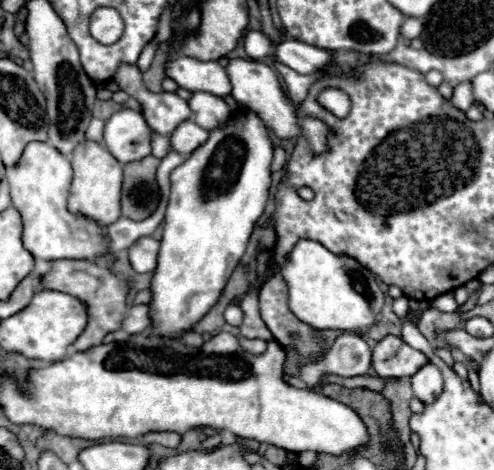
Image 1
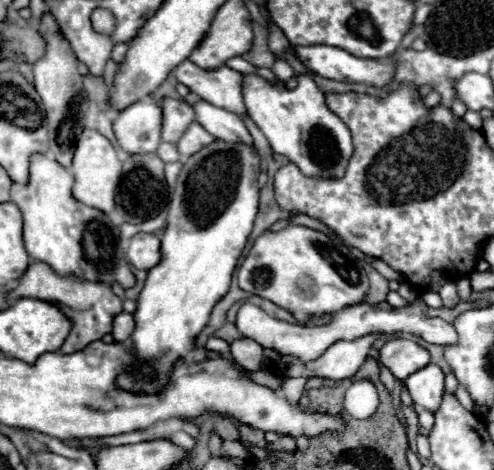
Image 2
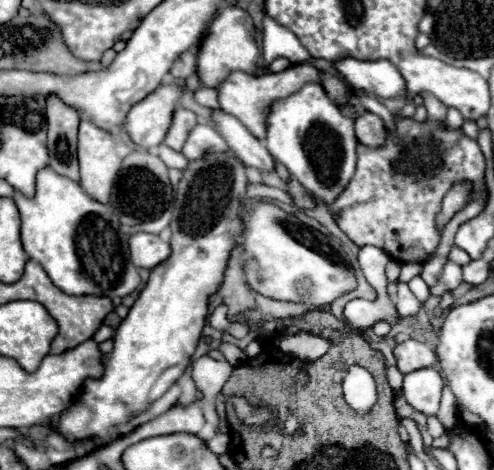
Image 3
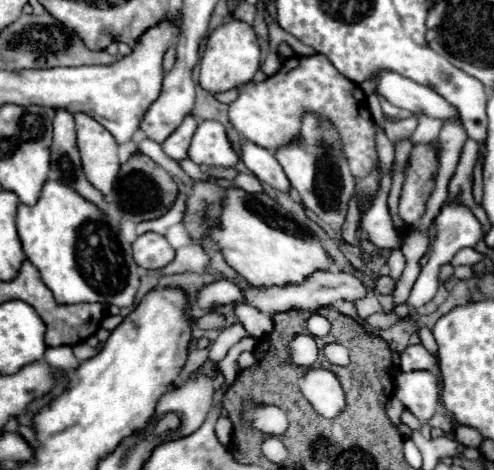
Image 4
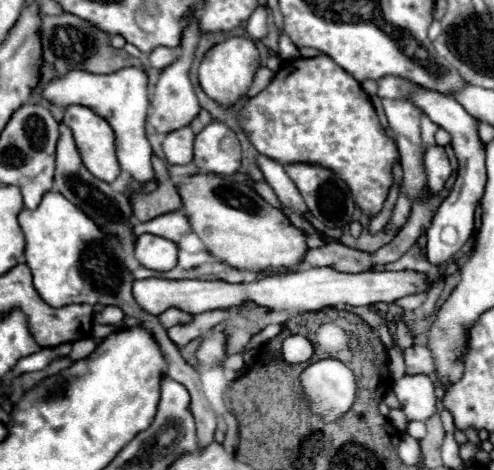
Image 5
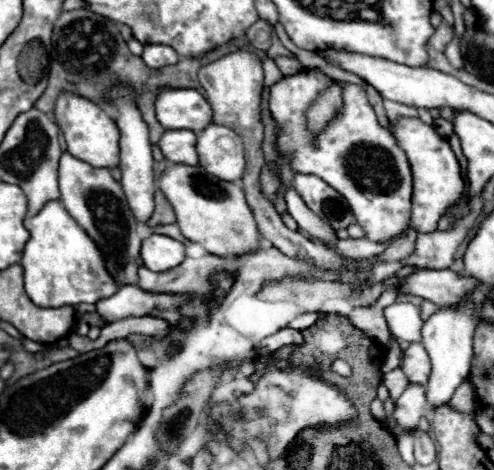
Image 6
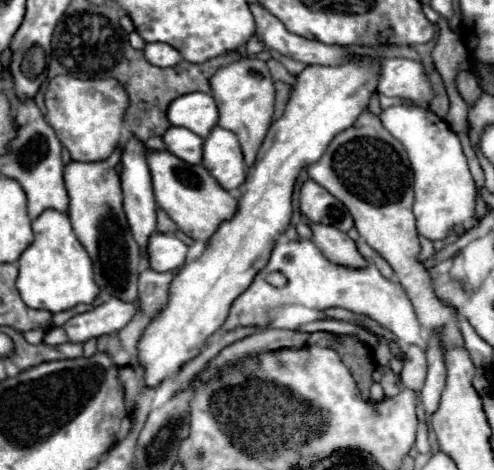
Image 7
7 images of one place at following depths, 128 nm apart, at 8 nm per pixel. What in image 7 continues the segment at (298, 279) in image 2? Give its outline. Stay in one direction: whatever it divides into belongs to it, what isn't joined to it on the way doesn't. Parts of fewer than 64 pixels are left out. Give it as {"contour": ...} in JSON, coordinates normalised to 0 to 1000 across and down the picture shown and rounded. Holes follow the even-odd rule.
{"contour":[[[296,315],[296,345],[308,370],[316,434],[356,472],[356,481],[377,502],[421,515],[429,494],[437,494],[437,485],[462,468],[462,460],[478,455],[478,421],[462,404],[445,400],[445,391],[421,374],[421,362],[409,349],[381,353],[340,319],[316,323],[304,315]]]}

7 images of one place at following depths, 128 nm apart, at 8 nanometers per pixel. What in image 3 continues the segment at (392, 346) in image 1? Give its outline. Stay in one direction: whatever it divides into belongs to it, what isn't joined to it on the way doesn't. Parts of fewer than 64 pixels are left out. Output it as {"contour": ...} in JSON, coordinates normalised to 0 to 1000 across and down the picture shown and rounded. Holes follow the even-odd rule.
{"contour":[[[822,723],[822,728],[806,732],[798,745],[798,757],[806,766],[802,779],[814,796],[826,796],[826,791],[838,791],[850,783],[870,783],[887,766],[879,745],[870,745],[862,732],[842,728],[842,723]]]}

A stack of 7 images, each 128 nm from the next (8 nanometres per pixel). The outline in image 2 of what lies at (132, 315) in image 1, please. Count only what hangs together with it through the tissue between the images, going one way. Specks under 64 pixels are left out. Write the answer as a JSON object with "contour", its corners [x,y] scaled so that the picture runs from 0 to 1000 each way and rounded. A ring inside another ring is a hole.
{"contour":[[[243,664],[231,672],[231,685],[227,685],[227,715],[235,728],[255,728],[267,711],[267,698],[271,698],[271,677],[267,668],[255,668],[255,664]]]}

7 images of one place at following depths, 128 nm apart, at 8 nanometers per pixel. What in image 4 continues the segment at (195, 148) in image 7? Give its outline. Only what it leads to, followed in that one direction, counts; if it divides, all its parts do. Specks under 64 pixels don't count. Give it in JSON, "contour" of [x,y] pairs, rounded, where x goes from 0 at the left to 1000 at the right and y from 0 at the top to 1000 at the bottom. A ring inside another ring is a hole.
{"contour":[[[377,247],[372,260],[352,277],[352,285],[344,285],[344,289],[332,298],[332,306],[328,306],[332,323],[336,323],[348,340],[356,340],[356,345],[377,340],[377,336],[381,336],[381,311],[385,311],[385,298],[389,298],[389,289],[393,289],[393,277],[397,277],[397,255],[393,255],[393,247]]]}

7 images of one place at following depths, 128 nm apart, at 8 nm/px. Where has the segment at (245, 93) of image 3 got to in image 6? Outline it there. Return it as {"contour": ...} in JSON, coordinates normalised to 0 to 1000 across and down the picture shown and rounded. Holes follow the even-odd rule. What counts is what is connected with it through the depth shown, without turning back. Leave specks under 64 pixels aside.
{"contour":[[[611,149],[575,162],[547,187],[547,234],[567,268],[563,319],[579,336],[591,328],[587,349],[599,366],[636,370],[692,413],[749,515],[794,515],[830,485],[834,366],[826,336],[798,289],[769,268],[741,196],[721,179],[696,179],[696,230],[652,285],[632,294],[615,272],[615,234],[664,174],[668,166],[648,149]]]}

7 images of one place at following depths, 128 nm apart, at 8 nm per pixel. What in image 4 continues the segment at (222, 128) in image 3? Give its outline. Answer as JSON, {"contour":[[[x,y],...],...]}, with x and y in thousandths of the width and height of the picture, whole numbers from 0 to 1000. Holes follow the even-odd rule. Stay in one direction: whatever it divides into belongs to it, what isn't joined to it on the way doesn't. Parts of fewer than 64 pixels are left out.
{"contour":[[[490,302],[490,345],[506,357],[514,374],[522,374],[530,387],[551,396],[563,409],[587,409],[587,387],[559,340],[555,323],[526,315],[510,302]]]}

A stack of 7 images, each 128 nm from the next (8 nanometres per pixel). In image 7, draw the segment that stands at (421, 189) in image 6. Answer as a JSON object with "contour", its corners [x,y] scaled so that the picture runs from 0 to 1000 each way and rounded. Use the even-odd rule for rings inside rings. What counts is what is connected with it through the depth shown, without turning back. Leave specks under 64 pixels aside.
{"contour":[[[789,226],[781,234],[773,234],[769,255],[777,264],[777,272],[802,294],[810,298],[810,306],[818,306],[818,319],[826,323],[834,362],[838,362],[838,460],[842,460],[842,485],[850,502],[862,502],[866,511],[903,511],[907,502],[931,502],[947,489],[955,489],[968,477],[968,460],[964,460],[964,387],[947,362],[947,345],[943,332],[935,323],[935,306],[931,294],[907,272],[907,264],[883,247],[870,230],[854,230],[854,226]]]}

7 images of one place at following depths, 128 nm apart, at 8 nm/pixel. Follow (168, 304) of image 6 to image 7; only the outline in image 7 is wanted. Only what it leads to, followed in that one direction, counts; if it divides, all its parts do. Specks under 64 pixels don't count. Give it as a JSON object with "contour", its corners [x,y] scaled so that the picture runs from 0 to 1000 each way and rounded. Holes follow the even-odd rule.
{"contour":[[[215,638],[211,647],[178,660],[170,668],[146,672],[126,698],[134,702],[138,728],[170,732],[182,719],[198,719],[211,711],[235,711],[251,689],[267,677],[267,647],[251,647],[247,638]]]}

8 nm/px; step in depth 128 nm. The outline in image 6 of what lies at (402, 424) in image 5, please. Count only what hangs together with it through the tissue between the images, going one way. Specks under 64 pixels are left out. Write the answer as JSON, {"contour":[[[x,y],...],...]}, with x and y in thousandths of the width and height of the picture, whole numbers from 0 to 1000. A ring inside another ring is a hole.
{"contour":[[[802,783],[802,787],[794,787],[789,796],[781,796],[781,800],[777,800],[773,817],[789,830],[794,851],[802,851],[802,847],[808,847],[810,838],[822,830],[826,809],[822,809],[822,800],[814,796],[814,787],[810,787],[810,783]]]}

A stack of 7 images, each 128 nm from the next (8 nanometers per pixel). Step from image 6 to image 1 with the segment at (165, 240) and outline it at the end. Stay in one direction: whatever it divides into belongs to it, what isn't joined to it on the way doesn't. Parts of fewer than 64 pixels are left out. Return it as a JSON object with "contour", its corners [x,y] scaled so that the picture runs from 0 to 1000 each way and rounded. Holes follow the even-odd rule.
{"contour":[[[291,502],[263,523],[263,562],[275,579],[312,579],[324,515],[308,502]]]}

